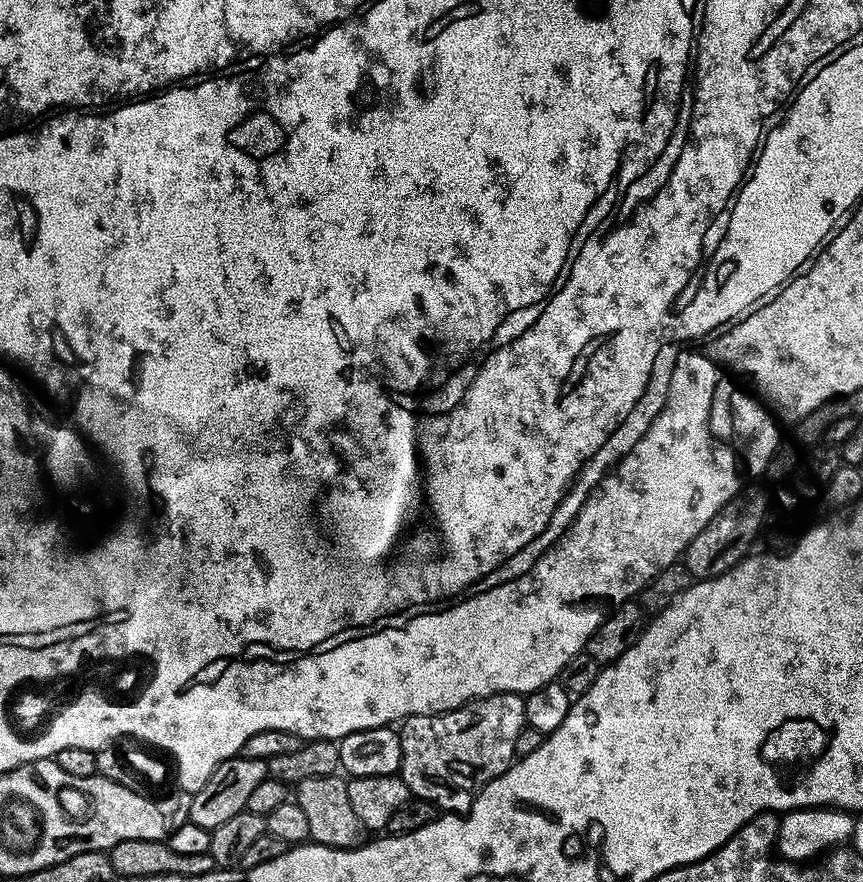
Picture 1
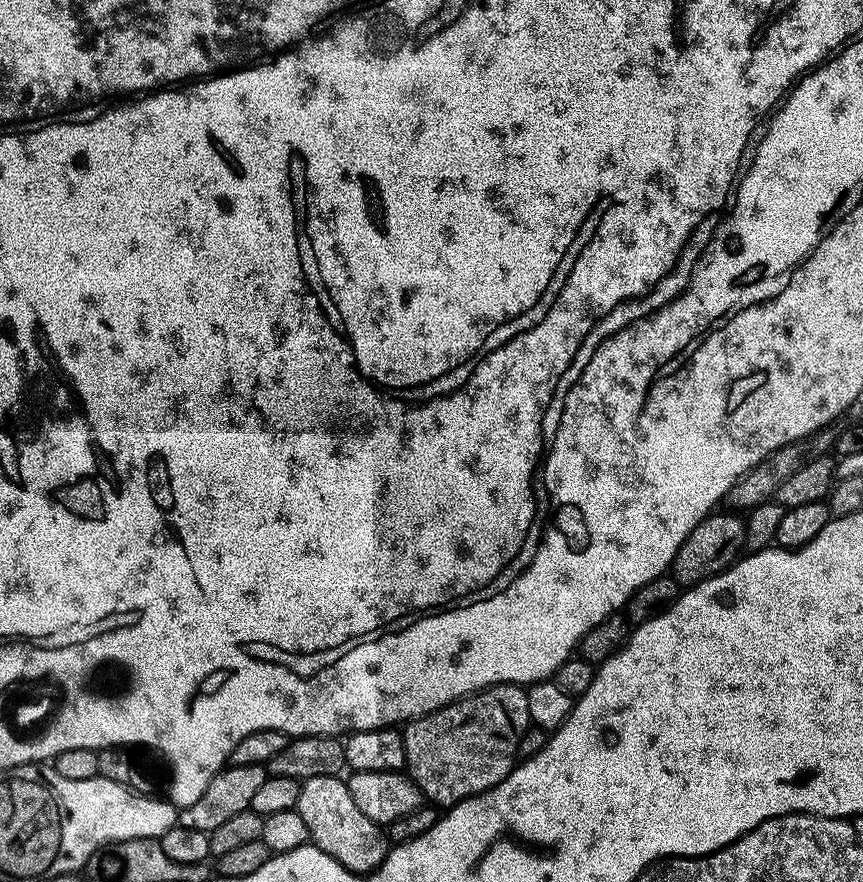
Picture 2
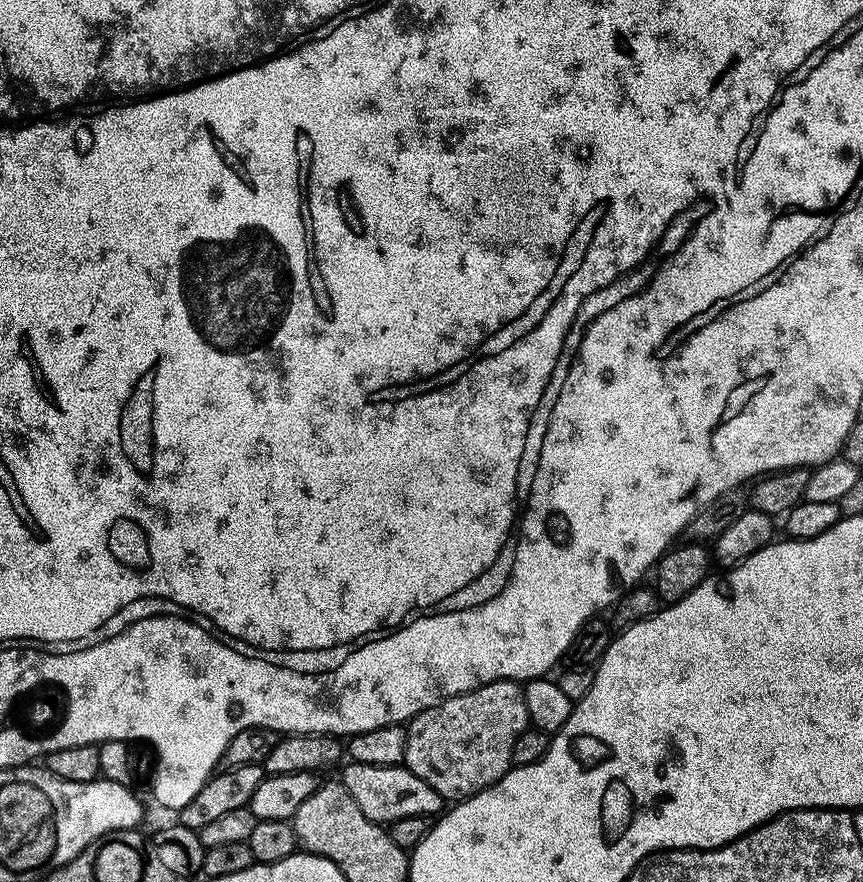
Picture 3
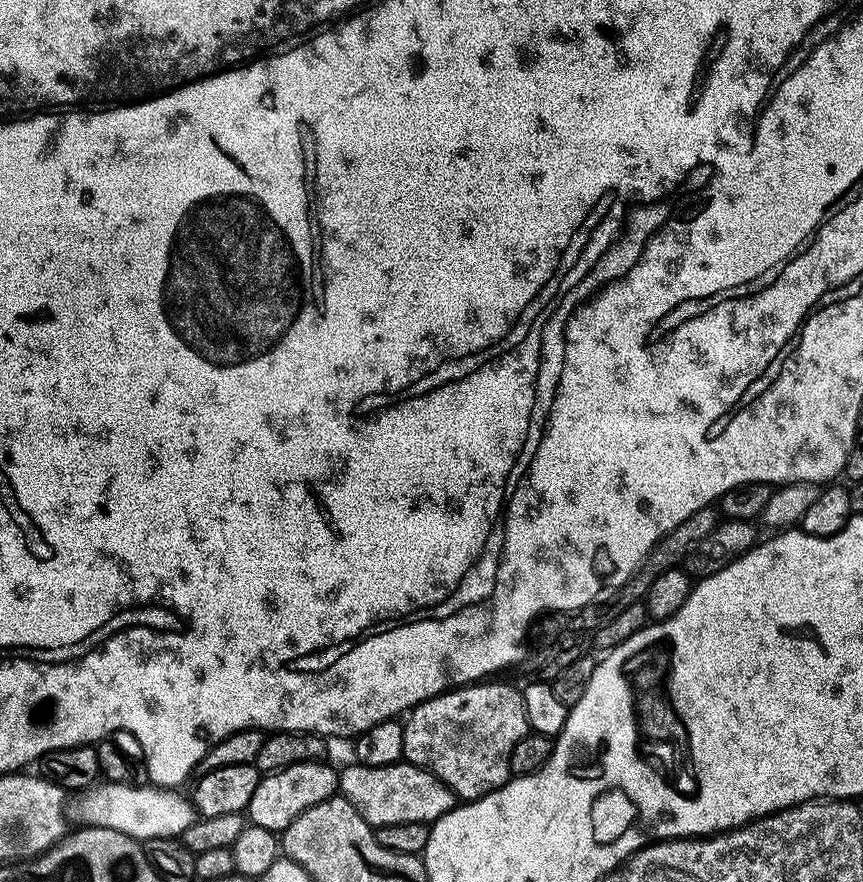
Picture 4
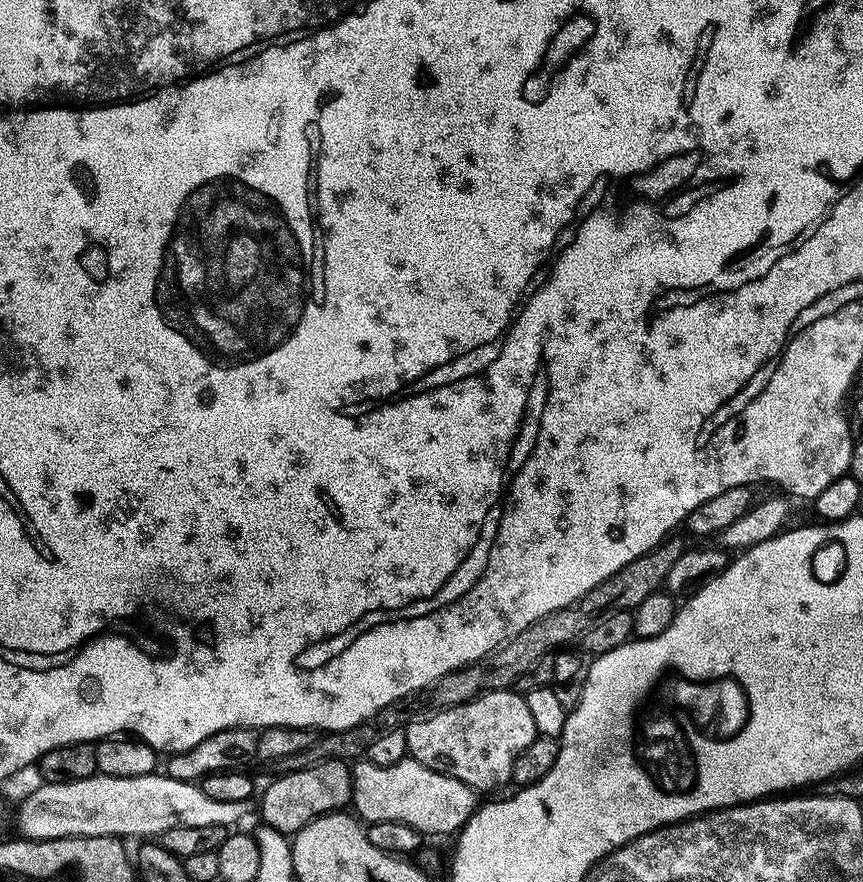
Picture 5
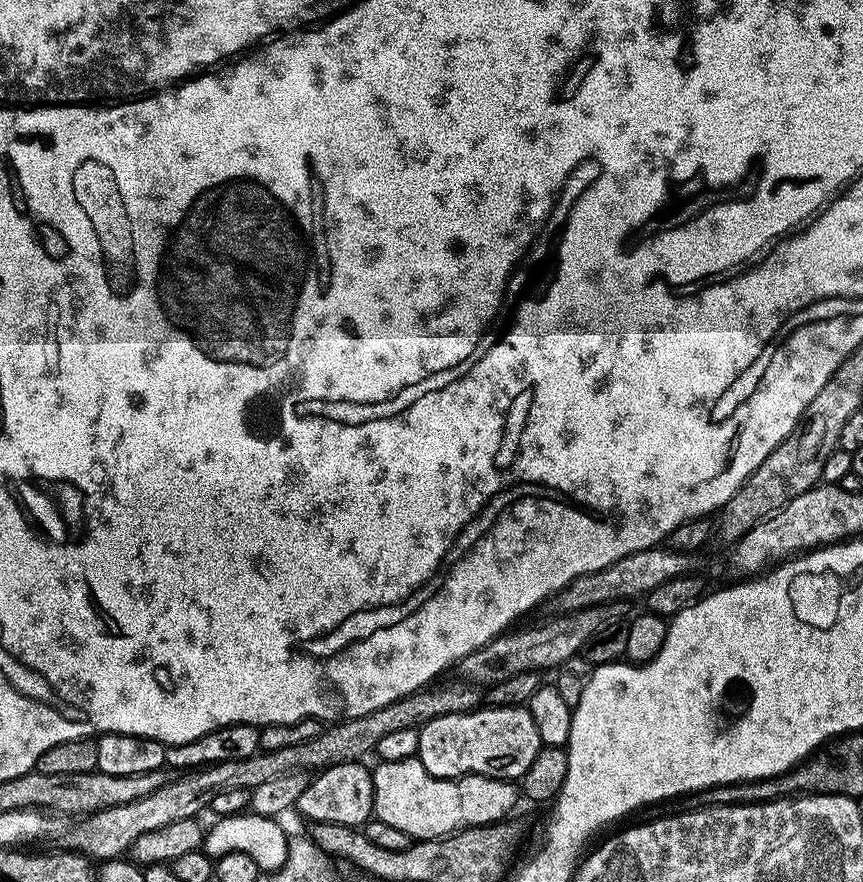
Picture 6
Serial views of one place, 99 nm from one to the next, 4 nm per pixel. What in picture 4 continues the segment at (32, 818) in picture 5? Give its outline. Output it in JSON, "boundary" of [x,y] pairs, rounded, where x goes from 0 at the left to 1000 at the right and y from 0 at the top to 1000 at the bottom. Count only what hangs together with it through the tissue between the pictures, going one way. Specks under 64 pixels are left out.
{"boundary":[[[117,888],[96,899],[88,913],[82,913],[81,925],[89,935],[103,939],[137,941],[151,950],[170,955],[174,952],[202,952],[212,949],[229,930],[229,922],[219,904],[207,902],[204,896],[155,889]]]}

